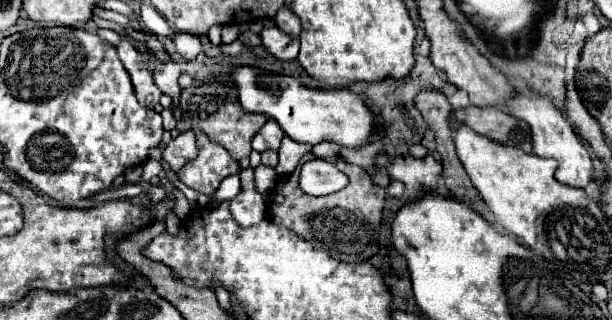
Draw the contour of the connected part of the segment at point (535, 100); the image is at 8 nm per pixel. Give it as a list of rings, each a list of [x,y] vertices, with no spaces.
[[[519,91],[515,95],[515,101],[509,103],[509,107],[505,107],[507,113],[515,115],[517,119],[523,119],[529,123],[531,127],[531,135],[533,135],[533,151],[537,157],[549,157],[555,159],[559,163],[557,171],[555,171],[555,179],[563,185],[569,187],[581,187],[585,189],[591,181],[593,181],[593,163],[591,157],[587,153],[587,149],[583,147],[581,137],[575,133],[575,129],[571,127],[571,123],[563,117],[561,111],[557,111],[551,101],[543,95],[537,93],[523,93]]]

